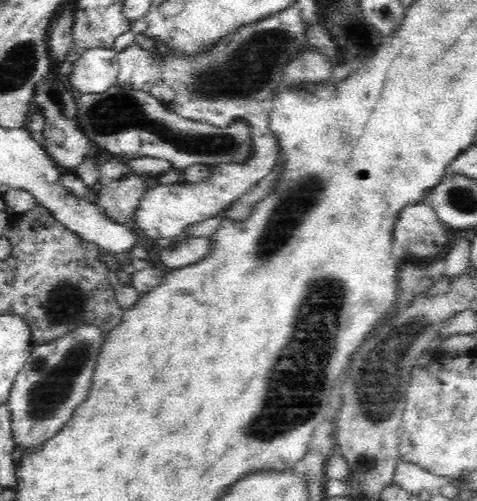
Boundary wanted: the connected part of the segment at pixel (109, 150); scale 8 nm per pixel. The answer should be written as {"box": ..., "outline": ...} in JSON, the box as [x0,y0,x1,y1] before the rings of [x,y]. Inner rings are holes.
{"box":[76,86,253,170],"outline":[[[112,86],[104,93],[76,93],[76,120],[78,126],[90,138],[94,150],[107,156],[120,155],[130,159],[138,157],[160,157],[168,160],[178,170],[190,165],[220,163],[244,163],[253,148],[249,127],[236,122],[230,127],[220,128],[202,123],[168,110],[160,101],[141,89]]]}

